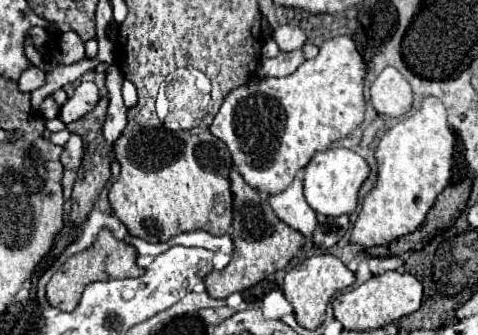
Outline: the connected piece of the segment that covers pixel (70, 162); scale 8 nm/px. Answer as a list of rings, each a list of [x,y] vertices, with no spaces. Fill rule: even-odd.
[[[71,135],[69,141],[63,145],[63,153],[61,153],[61,163],[63,169],[71,169],[77,171],[81,167],[81,159],[83,159],[83,141],[79,135]]]

